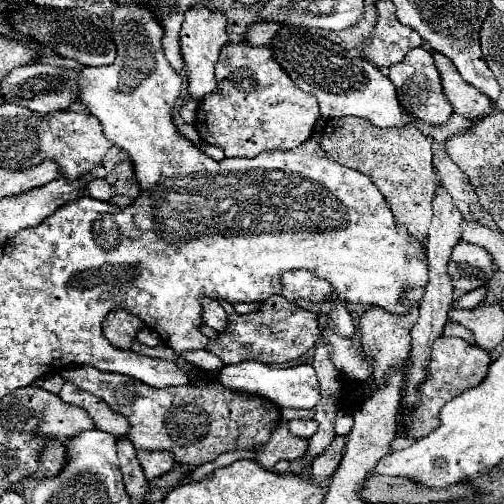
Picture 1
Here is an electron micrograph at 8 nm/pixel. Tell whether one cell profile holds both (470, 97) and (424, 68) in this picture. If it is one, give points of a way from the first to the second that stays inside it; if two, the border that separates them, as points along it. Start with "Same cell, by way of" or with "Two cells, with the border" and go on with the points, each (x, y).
Two cells, with the border (427, 48), (433, 56), (437, 71), (441, 76), (443, 93), (453, 106), (454, 112)

